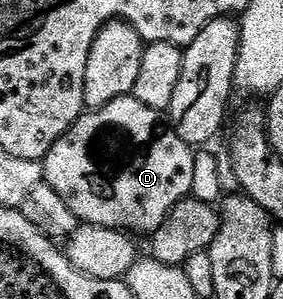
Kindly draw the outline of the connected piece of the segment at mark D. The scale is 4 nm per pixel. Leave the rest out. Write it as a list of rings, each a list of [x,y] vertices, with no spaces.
[[[130,94],[123,98],[115,98],[115,102],[107,102],[107,106],[102,108],[82,112],[71,126],[71,130],[67,130],[67,134],[63,134],[63,138],[59,138],[59,142],[55,142],[55,146],[51,146],[51,150],[46,154],[43,161],[43,180],[55,190],[55,194],[59,194],[59,198],[63,198],[63,202],[67,202],[67,206],[76,214],[81,224],[117,228],[130,234],[138,234],[137,232],[152,234],[159,230],[159,226],[163,226],[163,218],[167,218],[170,210],[192,193],[191,182],[195,179],[196,161],[194,145],[183,142],[183,138],[179,138],[179,134],[175,134],[172,127],[163,119],[162,113],[151,110],[151,106],[143,106],[143,102],[139,102]]]

